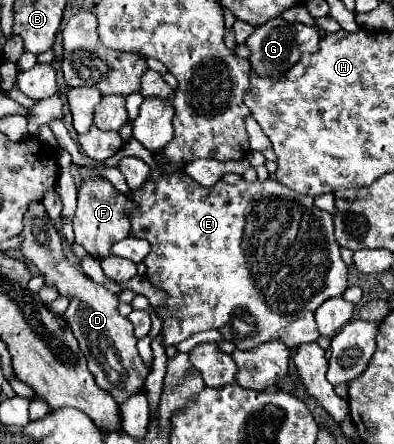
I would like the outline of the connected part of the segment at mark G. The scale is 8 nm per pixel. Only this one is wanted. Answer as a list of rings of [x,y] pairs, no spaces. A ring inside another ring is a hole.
[[[282,17],[272,19],[270,23],[254,29],[254,33],[246,39],[246,45],[250,49],[250,65],[252,65],[252,73],[258,77],[268,77],[268,79],[282,79],[282,75],[294,67],[294,63],[298,63],[298,59],[304,53],[314,53],[318,49],[318,31],[300,23],[286,23]]]

